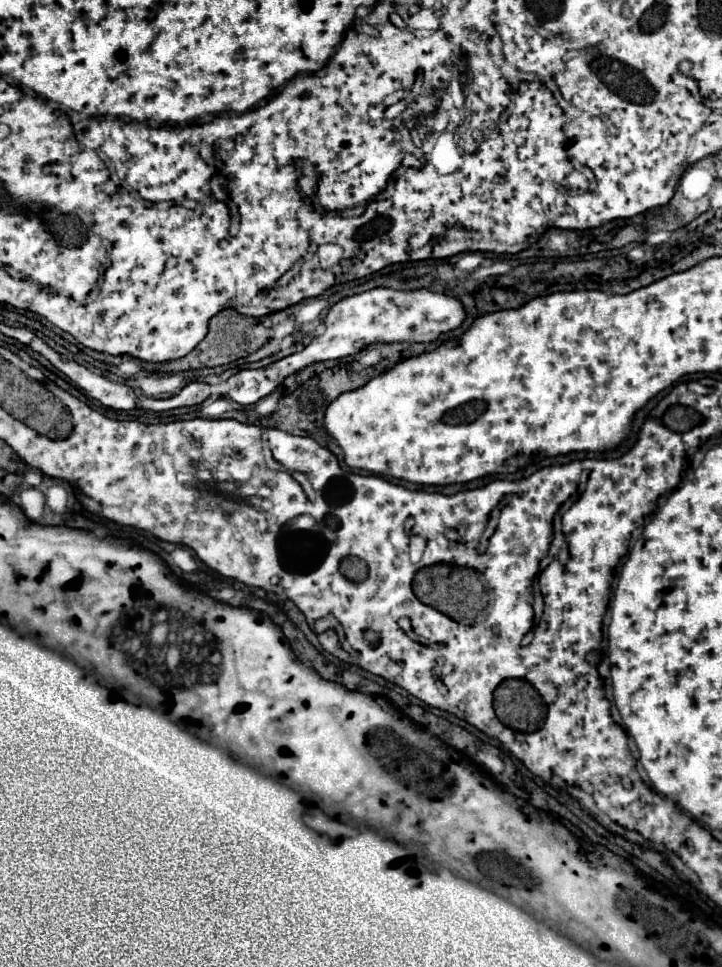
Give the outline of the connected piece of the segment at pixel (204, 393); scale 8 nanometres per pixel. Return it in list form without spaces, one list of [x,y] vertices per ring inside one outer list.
[[[194,381],[188,383],[178,395],[170,397],[170,399],[148,399],[148,397],[140,397],[140,407],[144,409],[152,409],[152,411],[168,411],[168,409],[176,409],[176,407],[188,407],[188,405],[198,405],[202,401],[206,401],[210,397],[210,385]]]

